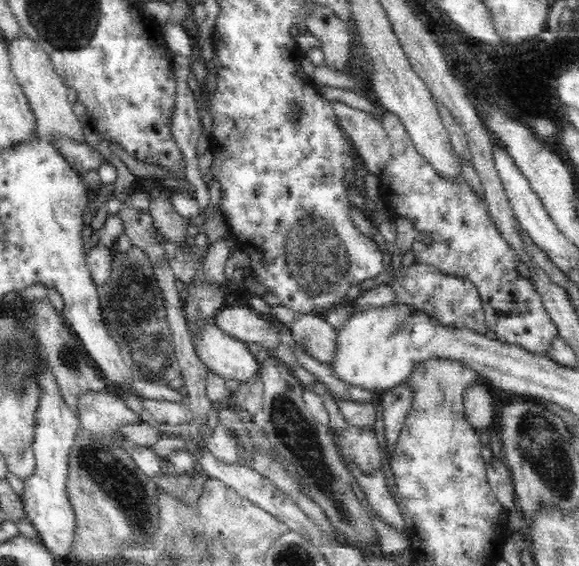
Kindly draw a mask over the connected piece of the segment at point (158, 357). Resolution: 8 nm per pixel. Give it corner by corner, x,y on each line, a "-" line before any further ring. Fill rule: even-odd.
135,245
126,254
114,254
113,275
107,283
98,288
101,298
101,308
106,319
106,325
111,336
117,341
125,362
131,367
136,380
152,382
163,385
170,383
171,379
182,376
181,365
177,358
173,335
167,320
165,306
160,289
157,287
156,277
148,255

